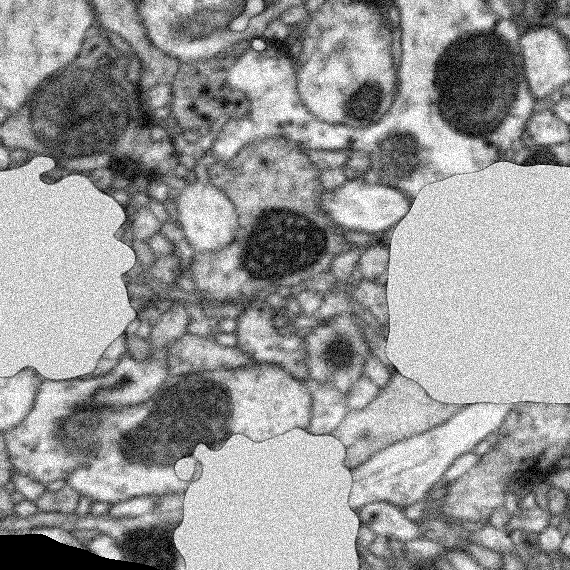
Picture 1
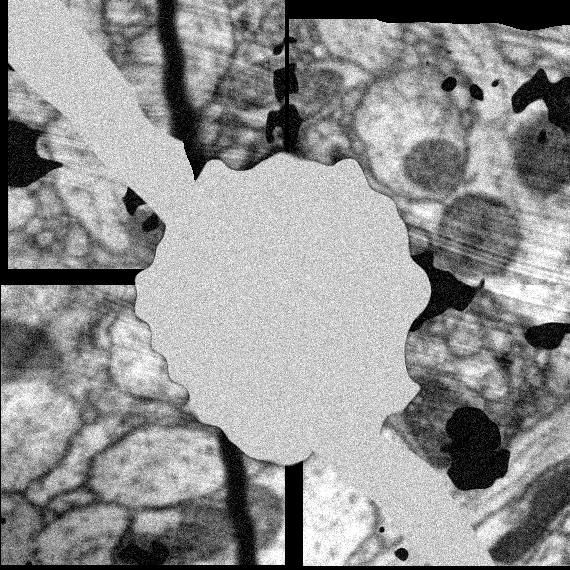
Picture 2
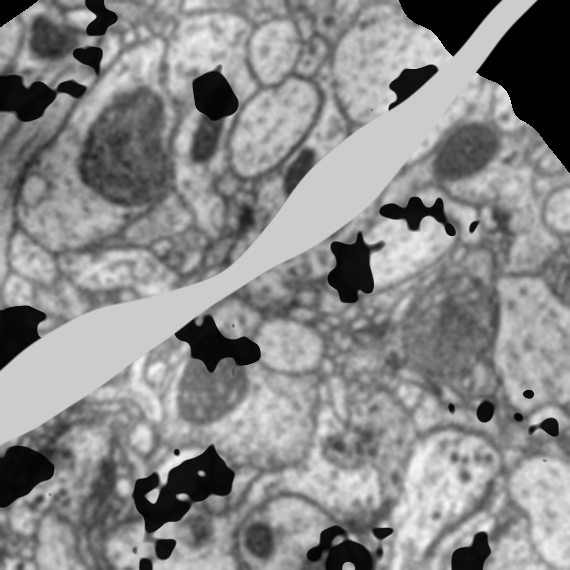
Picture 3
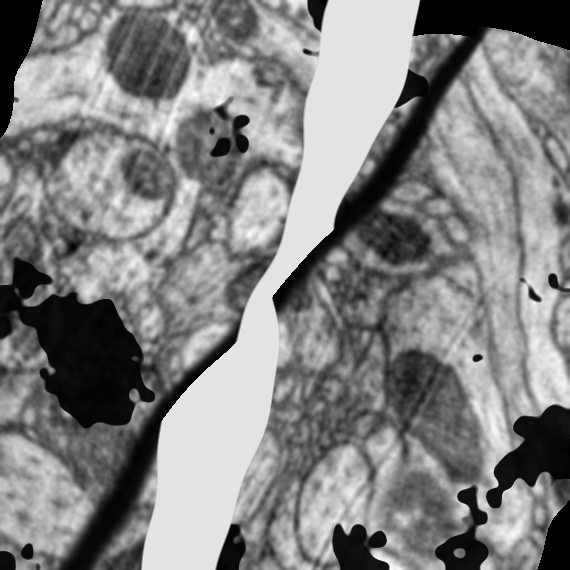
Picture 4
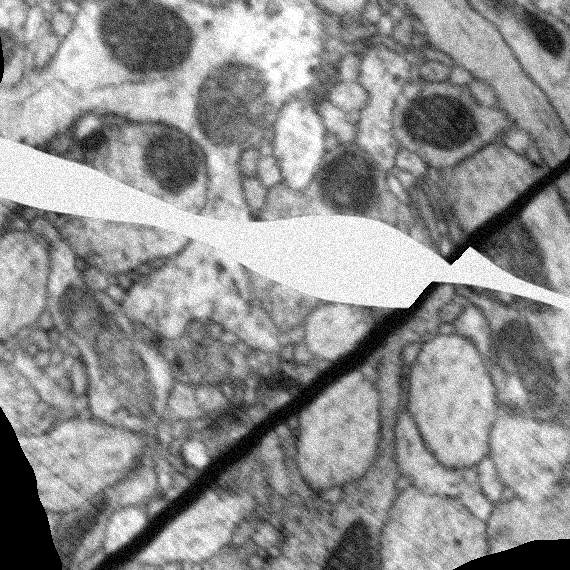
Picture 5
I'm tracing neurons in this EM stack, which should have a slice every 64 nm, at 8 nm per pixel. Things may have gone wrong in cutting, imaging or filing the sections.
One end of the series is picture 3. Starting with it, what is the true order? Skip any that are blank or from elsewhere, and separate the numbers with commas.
3, 1, 4, 5, 2

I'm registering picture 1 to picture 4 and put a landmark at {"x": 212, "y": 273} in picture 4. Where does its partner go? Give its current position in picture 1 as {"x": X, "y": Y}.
{"x": 286, "y": 189}

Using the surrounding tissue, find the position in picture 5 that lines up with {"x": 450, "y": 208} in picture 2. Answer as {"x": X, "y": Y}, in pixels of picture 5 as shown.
{"x": 210, "y": 140}

